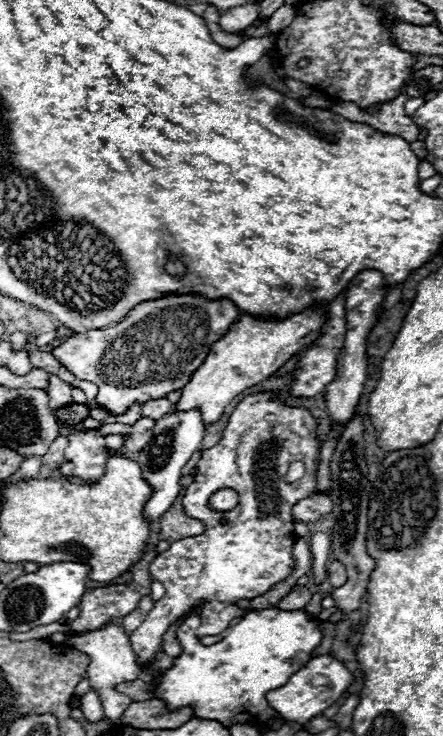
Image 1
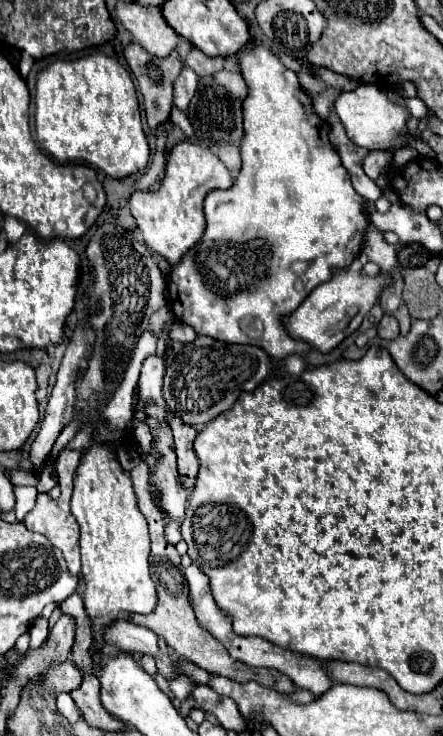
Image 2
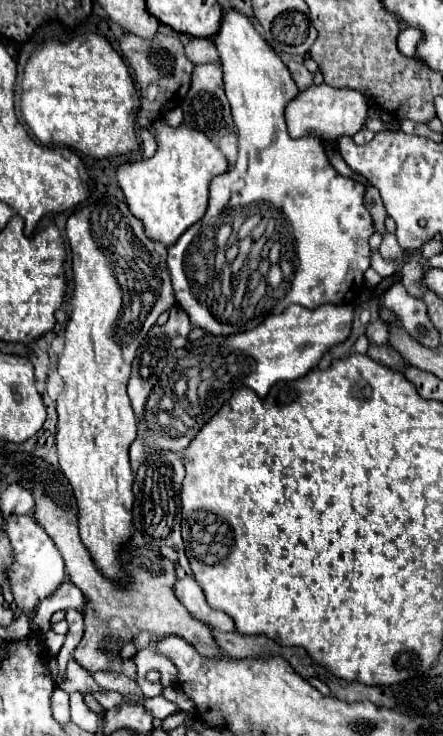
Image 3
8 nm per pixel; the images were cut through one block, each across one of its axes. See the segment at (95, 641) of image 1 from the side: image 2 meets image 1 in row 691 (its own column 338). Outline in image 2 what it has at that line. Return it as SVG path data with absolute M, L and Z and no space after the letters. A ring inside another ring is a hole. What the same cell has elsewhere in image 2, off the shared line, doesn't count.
M360 84L354 92L340 92L340 96L334 102L336 114L346 126L348 138L368 150L388 150L388 148L398 148L404 146L400 140L400 134L406 134L406 118L410 116L406 108L394 104L388 100L386 92L380 90L374 84Z

